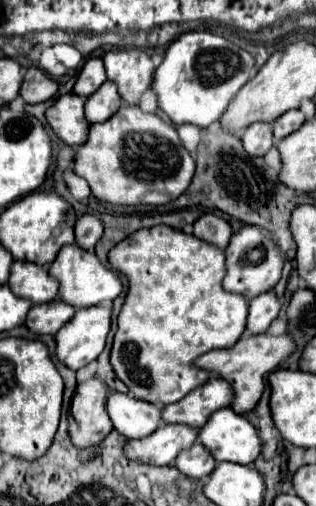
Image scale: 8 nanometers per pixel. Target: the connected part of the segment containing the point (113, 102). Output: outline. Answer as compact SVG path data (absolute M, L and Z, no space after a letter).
M107 80L103 84L103 88L99 88L99 92L95 92L91 98L87 98L85 116L91 124L105 122L115 114L115 110L121 106L121 102L123 100L121 100L115 84L111 84L111 80Z

